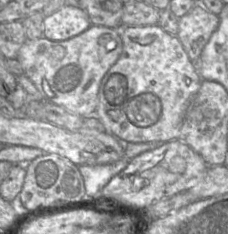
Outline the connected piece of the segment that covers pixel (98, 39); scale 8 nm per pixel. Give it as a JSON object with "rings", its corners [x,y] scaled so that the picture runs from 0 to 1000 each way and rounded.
{"rings":[[[399,103],[355,145],[276,175],[228,175],[197,158],[118,167],[70,252],[105,316],[189,402],[189,427],[329,491],[382,500],[417,487],[443,342],[509,269],[535,209],[526,124]]]}

